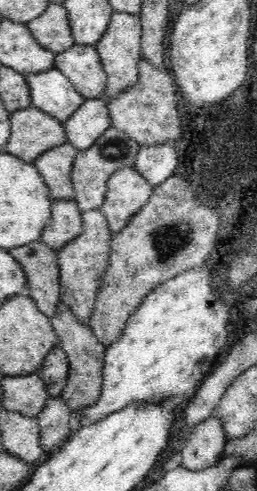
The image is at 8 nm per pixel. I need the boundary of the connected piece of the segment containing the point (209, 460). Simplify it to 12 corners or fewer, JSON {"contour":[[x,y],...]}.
{"contour":[[217,417],[196,424],[180,451],[198,471],[217,464],[226,442]]}

